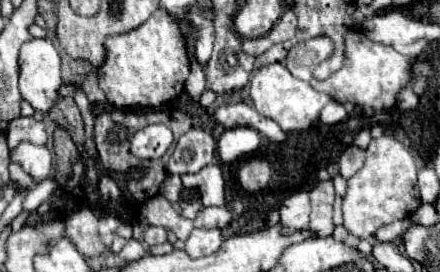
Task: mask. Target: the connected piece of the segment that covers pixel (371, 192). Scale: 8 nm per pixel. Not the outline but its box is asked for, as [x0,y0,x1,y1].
[344,132,422,236]

